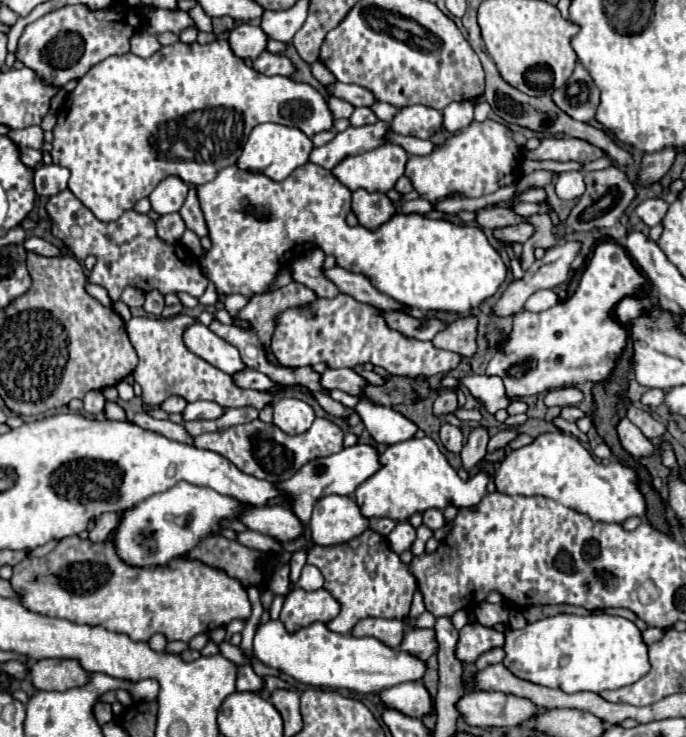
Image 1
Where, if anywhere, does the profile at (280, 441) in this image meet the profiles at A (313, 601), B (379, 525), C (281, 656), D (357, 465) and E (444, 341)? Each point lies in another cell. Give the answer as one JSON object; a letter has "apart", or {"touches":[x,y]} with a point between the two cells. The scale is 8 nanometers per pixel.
{"A":"apart","B":"apart","C":"apart","D":{"touches":[309,462]},"E":"apart"}

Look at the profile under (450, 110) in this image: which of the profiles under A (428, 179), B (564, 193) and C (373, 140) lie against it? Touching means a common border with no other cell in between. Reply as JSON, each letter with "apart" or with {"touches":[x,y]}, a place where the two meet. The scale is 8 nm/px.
{"A":{"touches":[462,129]},"B":"apart","C":"apart"}

